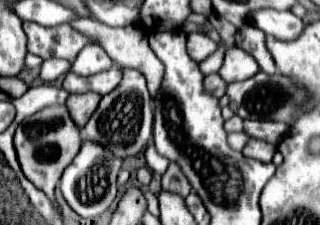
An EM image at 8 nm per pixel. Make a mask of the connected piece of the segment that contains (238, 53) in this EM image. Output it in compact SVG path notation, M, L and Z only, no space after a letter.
M229 48L227 54L225 54L223 60L223 66L219 70L219 76L225 80L225 82L241 82L241 80L247 80L251 78L253 74L259 72L259 66L257 66L257 60L247 54L243 48Z

